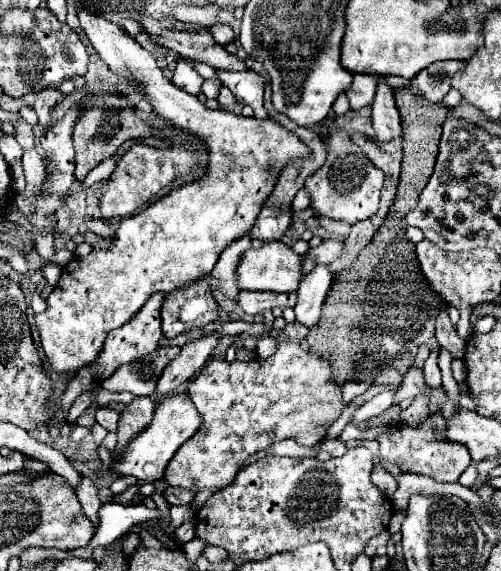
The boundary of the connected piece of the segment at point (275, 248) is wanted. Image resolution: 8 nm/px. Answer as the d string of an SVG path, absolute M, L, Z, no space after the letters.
M281 241L263 243L259 249L249 249L241 257L241 263L237 267L237 283L241 289L249 291L297 291L299 281L303 277L301 273L303 257L297 255L289 245L283 245Z

